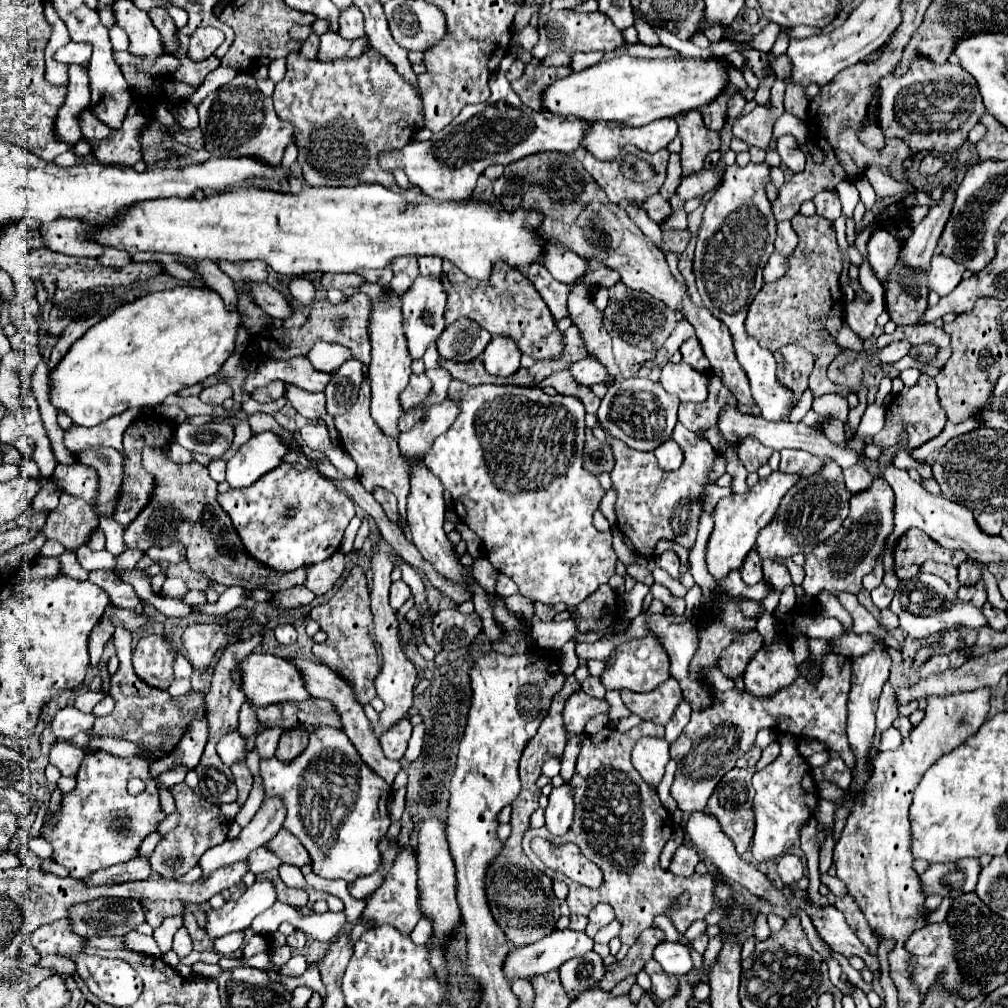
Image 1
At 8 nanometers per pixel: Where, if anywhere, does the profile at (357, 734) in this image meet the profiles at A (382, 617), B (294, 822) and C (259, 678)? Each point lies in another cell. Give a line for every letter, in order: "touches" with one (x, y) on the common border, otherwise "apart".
A: touches (374, 731)
B: touches (363, 758)
C: touches (303, 677)

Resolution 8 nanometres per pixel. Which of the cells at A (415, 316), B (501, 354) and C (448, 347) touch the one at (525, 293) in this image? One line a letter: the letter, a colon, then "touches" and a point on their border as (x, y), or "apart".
A: touches (445, 300)
B: touches (512, 338)
C: touches (472, 320)

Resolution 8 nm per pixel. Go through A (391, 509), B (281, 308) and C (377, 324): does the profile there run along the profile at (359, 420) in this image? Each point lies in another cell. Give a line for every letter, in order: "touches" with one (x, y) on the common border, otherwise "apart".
A: touches (391, 493)
B: apart
C: touches (371, 414)

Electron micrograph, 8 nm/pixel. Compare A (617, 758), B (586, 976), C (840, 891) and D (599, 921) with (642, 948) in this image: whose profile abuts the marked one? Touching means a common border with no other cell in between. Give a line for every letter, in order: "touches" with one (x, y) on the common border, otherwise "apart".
A: touches (640, 933)
B: touches (603, 976)
C: apart
D: apart

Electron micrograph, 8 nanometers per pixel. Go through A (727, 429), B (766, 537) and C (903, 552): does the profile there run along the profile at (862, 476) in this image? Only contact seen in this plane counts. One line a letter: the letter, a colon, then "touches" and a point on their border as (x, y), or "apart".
A: touches (853, 464)
B: touches (846, 487)
C: apart

